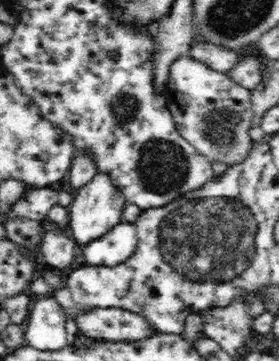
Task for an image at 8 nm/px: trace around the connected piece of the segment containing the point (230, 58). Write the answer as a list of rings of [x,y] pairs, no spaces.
[[[196,39],[190,45],[188,56],[226,75],[230,68],[235,67],[237,54],[235,50]]]

